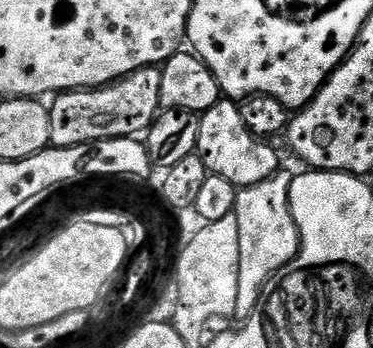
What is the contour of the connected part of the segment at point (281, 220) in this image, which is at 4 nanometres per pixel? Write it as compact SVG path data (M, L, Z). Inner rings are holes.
M286 169L255 186L240 188L236 192L235 213L240 238L240 264L238 265L237 304L233 317L242 323L259 303L263 287L277 271L299 251L299 230L288 205L288 193L294 174Z

